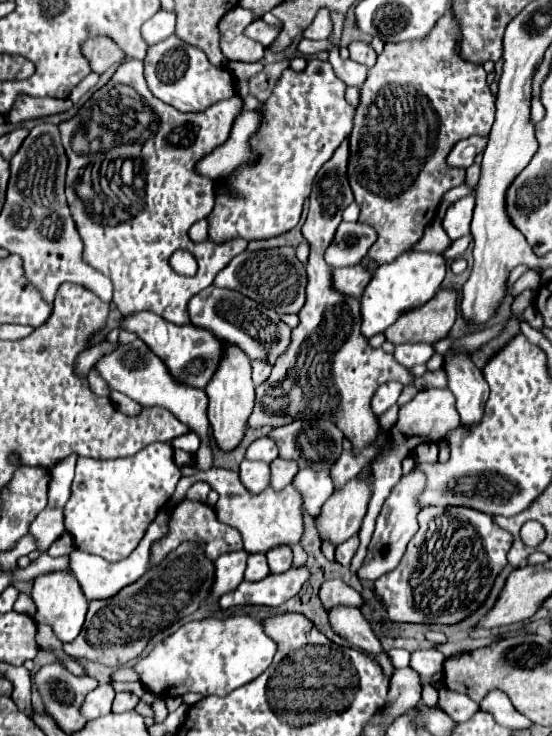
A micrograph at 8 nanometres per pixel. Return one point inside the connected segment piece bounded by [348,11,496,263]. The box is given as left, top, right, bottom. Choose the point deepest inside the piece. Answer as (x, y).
(420, 98)

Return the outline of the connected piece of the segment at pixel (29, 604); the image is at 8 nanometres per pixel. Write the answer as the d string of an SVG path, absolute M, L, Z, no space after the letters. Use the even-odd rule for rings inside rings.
M20 593L18 599L16 599L16 603L14 603L14 611L20 611L20 613L26 613L26 615L32 615L32 613L36 611L36 607L34 607L34 601L32 601L28 595Z

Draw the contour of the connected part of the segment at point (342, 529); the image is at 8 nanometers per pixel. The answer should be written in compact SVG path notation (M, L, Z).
M356 477L340 491L334 491L322 505L320 517L314 519L320 539L330 541L332 545L340 545L350 539L362 525L370 495L370 483Z

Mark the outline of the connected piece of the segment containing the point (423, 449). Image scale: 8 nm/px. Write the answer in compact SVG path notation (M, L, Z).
M420 443L414 449L416 463L436 463L438 461L438 445L436 443Z

